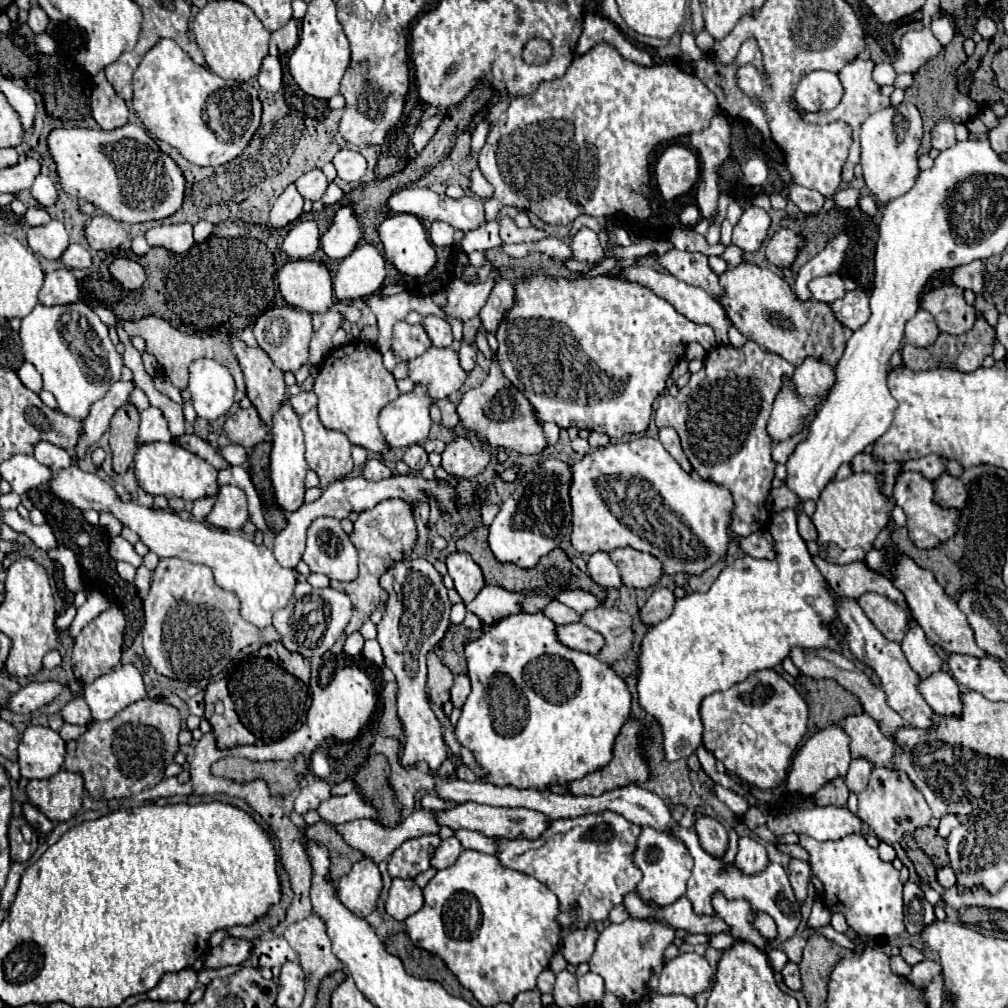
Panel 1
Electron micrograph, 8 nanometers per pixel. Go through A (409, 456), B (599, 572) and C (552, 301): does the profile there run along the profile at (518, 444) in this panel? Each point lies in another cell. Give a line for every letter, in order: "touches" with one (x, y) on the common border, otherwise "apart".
A: apart
B: apart
C: touches (519, 390)

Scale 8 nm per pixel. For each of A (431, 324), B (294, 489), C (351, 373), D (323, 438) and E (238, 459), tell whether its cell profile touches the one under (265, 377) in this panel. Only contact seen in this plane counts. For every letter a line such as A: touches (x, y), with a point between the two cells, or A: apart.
A: apart
B: touches (277, 411)
C: apart
D: apart
E: apart

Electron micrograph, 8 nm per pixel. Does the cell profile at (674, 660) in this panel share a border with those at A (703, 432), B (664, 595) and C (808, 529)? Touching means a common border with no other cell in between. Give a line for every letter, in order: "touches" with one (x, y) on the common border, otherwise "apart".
A: touches (769, 520)
B: touches (666, 617)
C: touches (797, 529)

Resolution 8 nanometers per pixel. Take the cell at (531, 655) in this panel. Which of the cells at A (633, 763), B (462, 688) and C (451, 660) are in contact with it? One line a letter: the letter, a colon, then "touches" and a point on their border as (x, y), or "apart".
A: touches (606, 763)
B: touches (469, 692)
C: touches (465, 656)

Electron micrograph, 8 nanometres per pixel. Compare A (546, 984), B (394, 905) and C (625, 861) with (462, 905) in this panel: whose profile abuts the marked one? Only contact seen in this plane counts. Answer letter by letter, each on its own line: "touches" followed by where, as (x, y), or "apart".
A: touches (538, 975)
B: touches (419, 908)
C: touches (539, 881)

